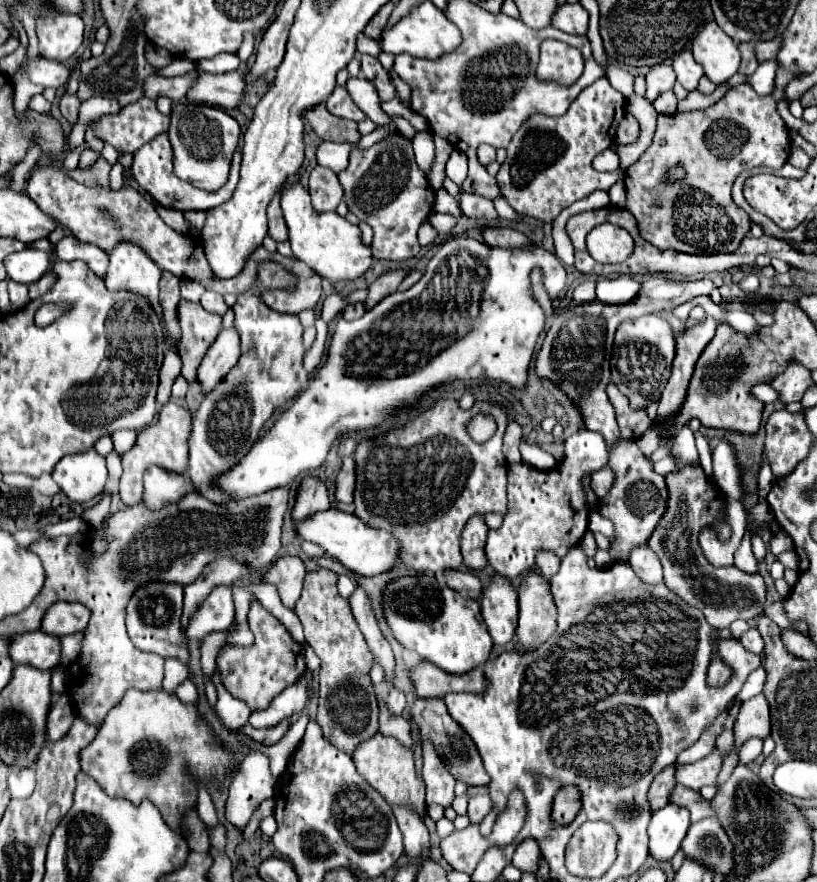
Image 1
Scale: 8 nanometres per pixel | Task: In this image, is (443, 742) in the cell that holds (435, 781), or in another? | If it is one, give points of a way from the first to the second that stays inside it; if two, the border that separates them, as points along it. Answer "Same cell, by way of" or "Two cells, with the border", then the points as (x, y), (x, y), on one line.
Two cells, with the border (422, 742), (430, 741), (434, 745), (436, 754), (438, 754), (444, 766), (446, 766), (448, 772), (455, 778), (455, 781)

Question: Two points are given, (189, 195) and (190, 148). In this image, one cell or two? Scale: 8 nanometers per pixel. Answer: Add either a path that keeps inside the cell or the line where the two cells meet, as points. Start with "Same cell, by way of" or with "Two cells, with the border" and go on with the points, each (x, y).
Two cells, with the border (167, 133), (173, 148), (174, 172), (176, 176), (208, 192), (218, 191), (224, 184), (227, 184), (231, 161), (233, 160), (234, 152), (238, 148)

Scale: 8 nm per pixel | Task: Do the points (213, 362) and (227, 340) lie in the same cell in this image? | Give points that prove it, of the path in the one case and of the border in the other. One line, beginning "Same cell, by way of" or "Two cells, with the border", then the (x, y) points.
Same cell, by way of (213, 357)

